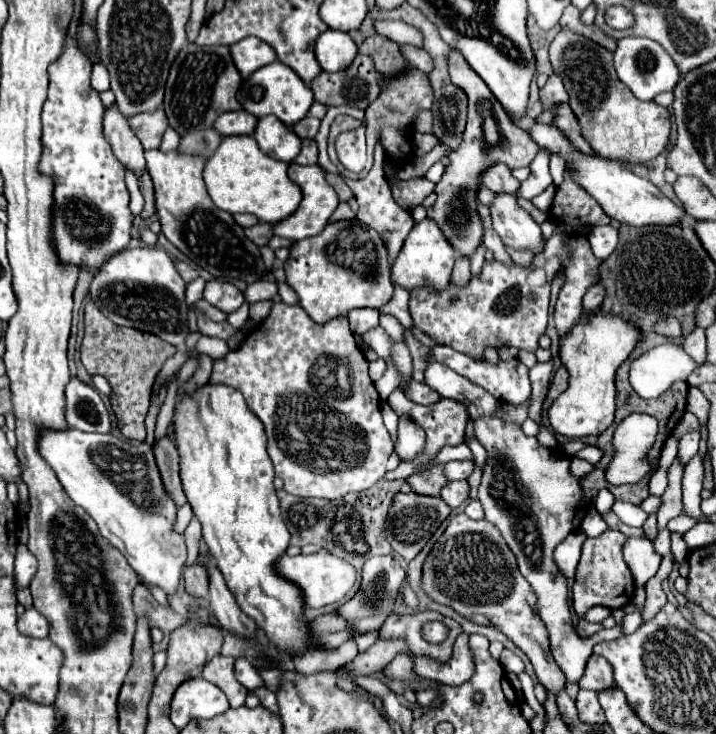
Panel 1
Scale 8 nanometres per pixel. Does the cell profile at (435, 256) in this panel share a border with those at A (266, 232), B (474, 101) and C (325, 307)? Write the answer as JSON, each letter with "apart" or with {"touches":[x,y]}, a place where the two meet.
{"A":"apart","B":{"touches":[444,234]},"C":{"touches":[390,273]}}

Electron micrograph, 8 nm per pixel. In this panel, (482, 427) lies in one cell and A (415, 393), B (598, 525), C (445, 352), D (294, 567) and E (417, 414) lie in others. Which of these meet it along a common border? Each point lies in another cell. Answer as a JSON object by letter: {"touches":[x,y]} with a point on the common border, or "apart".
{"A":{"touches":[432,388]},"B":{"touches":[582,518]},"C":{"touches":[466,378]},"D":"apart","E":{"touches":[458,402]}}

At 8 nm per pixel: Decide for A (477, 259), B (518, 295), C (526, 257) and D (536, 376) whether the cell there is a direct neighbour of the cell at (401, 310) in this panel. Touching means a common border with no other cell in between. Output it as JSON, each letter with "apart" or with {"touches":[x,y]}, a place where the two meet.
{"A":"apart","B":{"touches":[409,311]},"C":"apart","D":"apart"}

